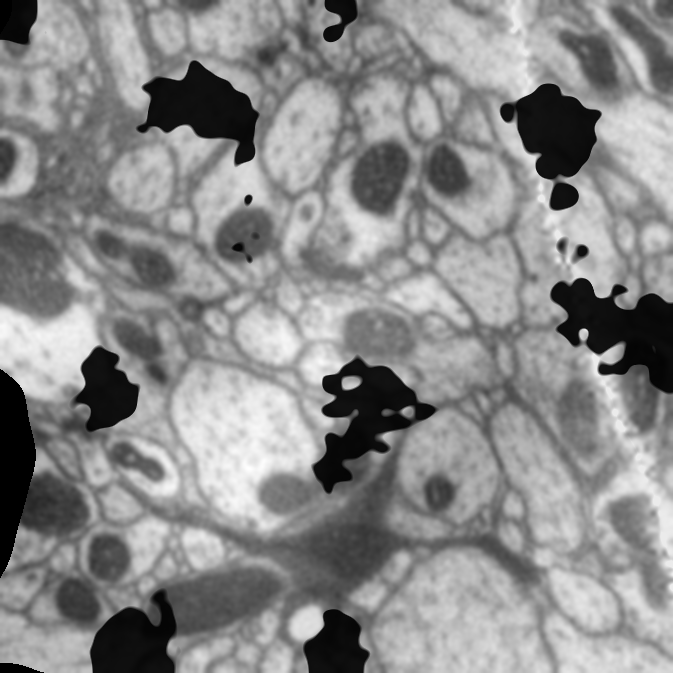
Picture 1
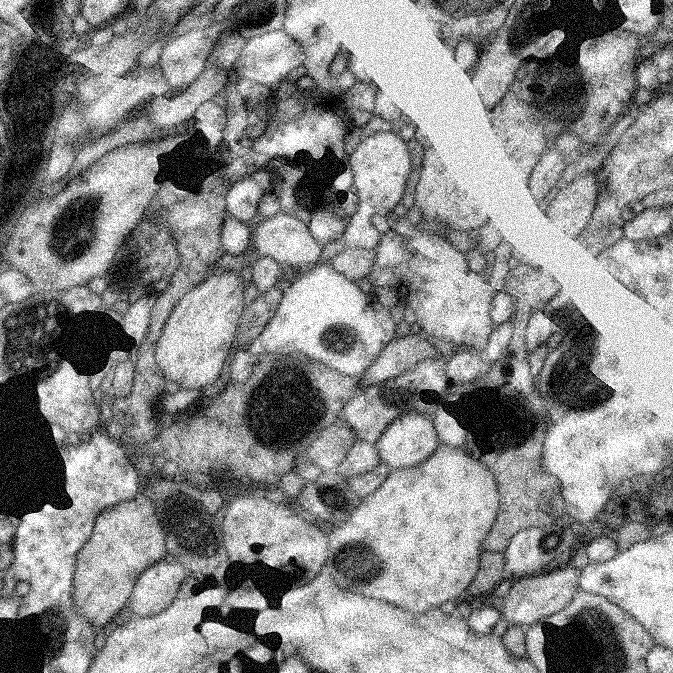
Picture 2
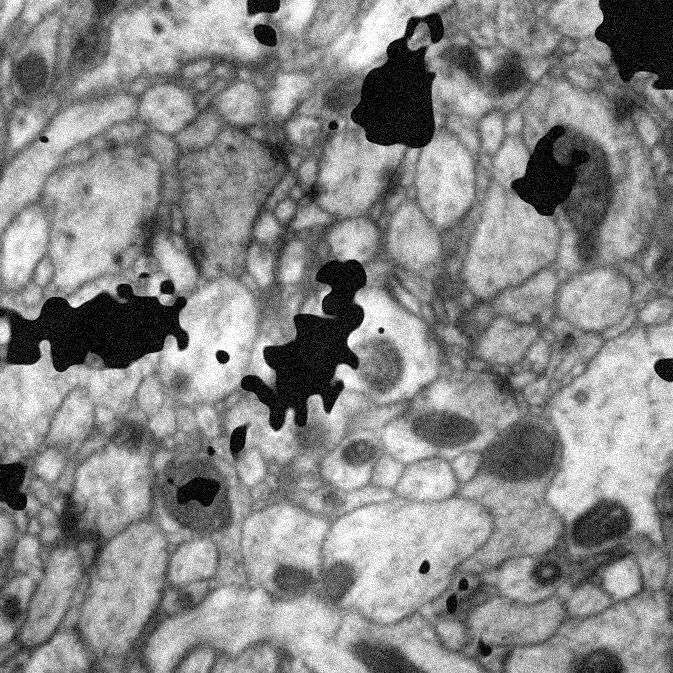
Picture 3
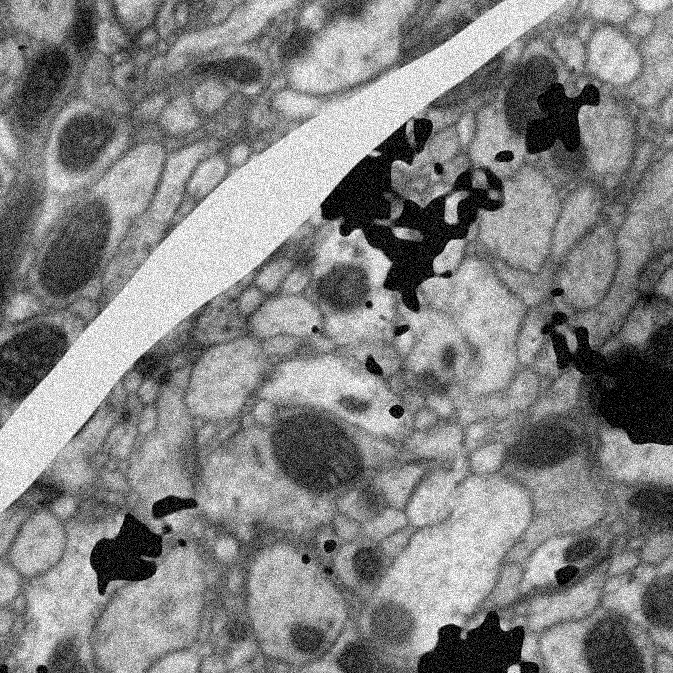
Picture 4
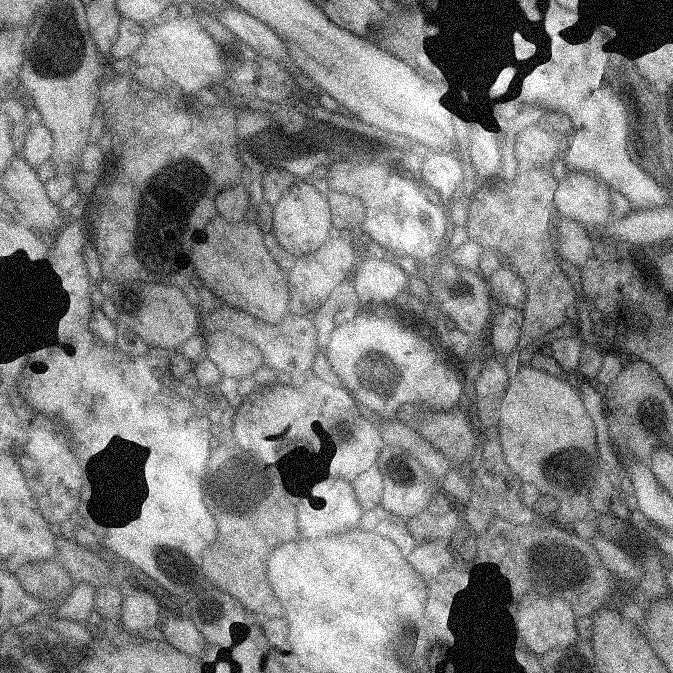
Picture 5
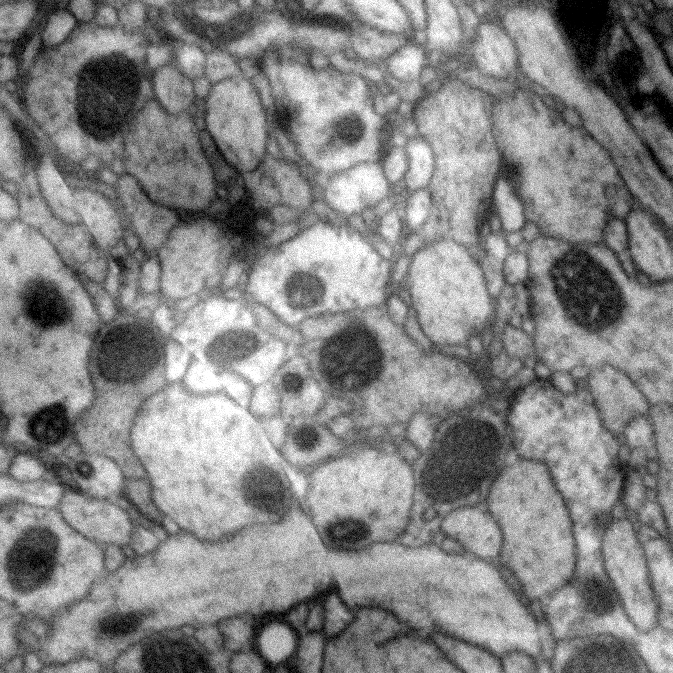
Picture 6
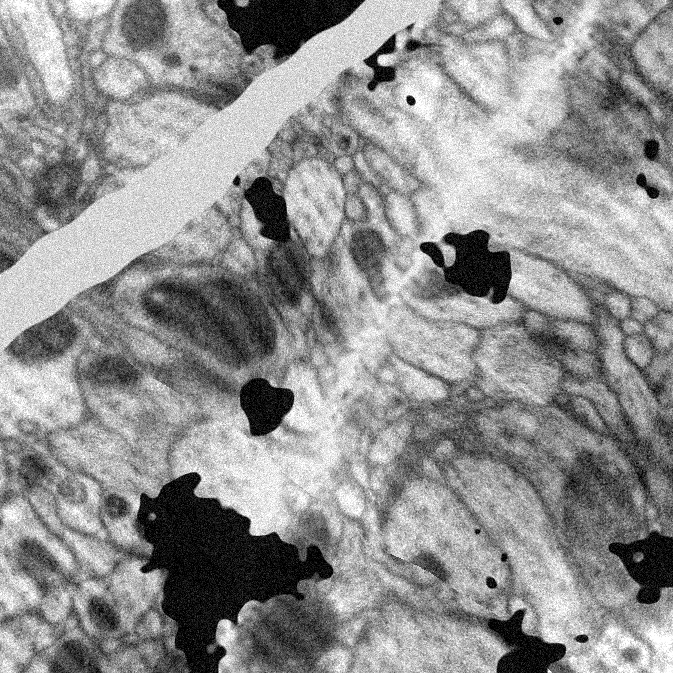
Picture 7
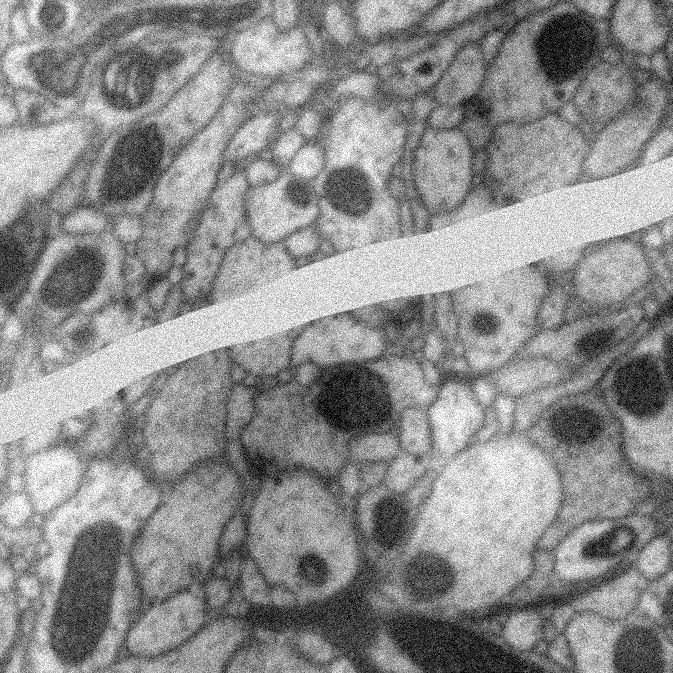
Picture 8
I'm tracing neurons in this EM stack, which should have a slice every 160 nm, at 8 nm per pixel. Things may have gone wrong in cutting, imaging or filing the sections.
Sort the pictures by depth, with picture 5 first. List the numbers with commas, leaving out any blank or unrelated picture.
5, 3, 6, 2, 4, 8, 1, 7

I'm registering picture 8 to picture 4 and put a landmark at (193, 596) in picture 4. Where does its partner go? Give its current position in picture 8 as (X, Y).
(203, 524)

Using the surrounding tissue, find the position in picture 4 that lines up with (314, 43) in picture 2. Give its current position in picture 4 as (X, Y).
(325, 101)

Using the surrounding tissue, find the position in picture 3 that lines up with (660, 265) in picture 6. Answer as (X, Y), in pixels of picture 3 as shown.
(12, 291)

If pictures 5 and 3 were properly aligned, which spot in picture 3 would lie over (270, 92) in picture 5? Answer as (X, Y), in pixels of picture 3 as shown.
(478, 34)

